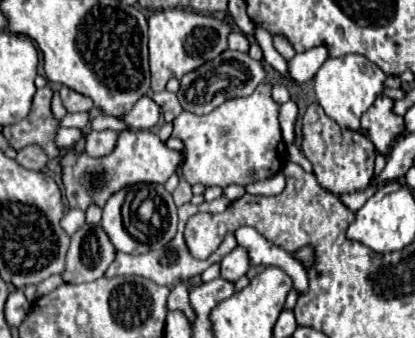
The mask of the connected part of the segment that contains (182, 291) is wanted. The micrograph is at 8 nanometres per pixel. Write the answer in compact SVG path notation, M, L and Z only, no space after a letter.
M176 283L170 287L170 293L168 293L168 299L166 299L166 309L168 311L186 311L188 319L192 321L192 309L188 307L188 287L186 283Z

